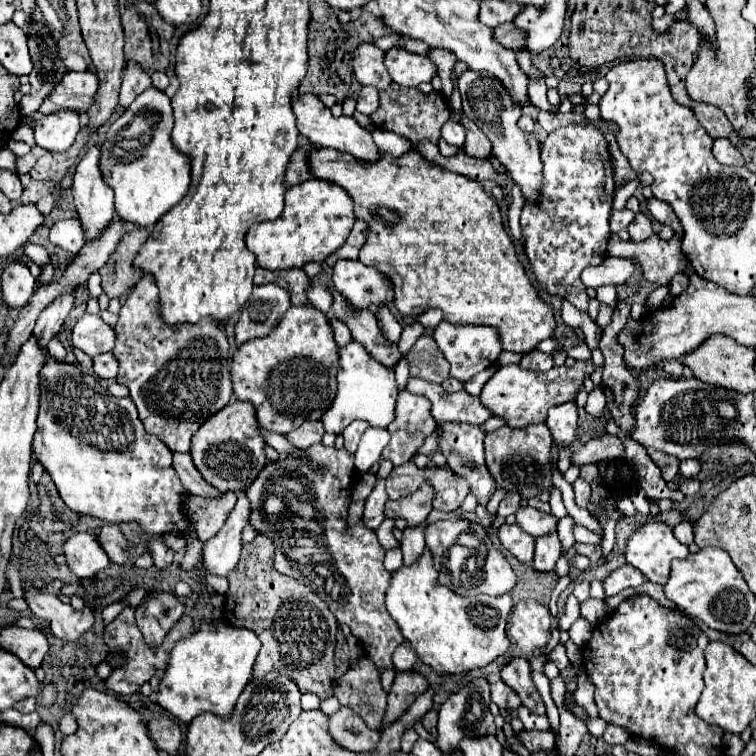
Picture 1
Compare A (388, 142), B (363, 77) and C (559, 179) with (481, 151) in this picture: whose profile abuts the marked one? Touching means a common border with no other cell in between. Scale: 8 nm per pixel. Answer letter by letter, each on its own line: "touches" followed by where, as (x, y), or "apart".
A: apart
B: apart
C: apart

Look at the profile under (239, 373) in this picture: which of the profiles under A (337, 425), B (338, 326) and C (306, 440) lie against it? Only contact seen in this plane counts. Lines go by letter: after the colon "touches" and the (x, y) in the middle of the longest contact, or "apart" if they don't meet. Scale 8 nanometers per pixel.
A: touches (336, 384)
B: touches (332, 332)
C: touches (301, 424)

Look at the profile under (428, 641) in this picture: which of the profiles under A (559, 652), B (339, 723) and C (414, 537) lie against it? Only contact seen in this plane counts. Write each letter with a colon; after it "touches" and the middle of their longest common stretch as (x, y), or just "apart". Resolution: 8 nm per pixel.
A: apart
B: apart
C: touches (417, 560)

